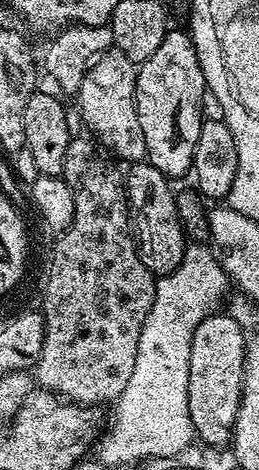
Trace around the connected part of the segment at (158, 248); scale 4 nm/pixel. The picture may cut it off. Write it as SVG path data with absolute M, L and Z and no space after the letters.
M141 161L131 162L125 168L124 182L132 234L140 261L144 261L146 268L156 277L172 273L182 264L188 240L176 209L175 188L170 188L171 180L150 162Z

